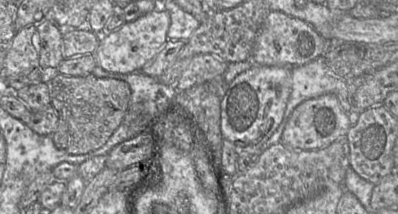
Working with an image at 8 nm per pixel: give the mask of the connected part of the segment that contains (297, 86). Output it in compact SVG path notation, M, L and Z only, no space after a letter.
M321 56L305 65L292 67L292 85L289 99L286 105L283 121L288 121L294 109L302 102L308 99L314 99L326 94L336 95L341 90L350 89L352 95L362 84L363 77L351 81L334 73L325 63L324 57Z

